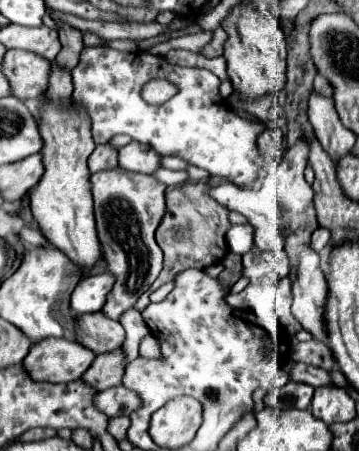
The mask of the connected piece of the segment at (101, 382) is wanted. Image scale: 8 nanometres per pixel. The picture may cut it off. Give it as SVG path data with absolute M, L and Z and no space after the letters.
M118 349L118 353L96 355L94 363L82 375L82 379L92 387L96 387L98 391L104 391L108 387L122 385L124 369L126 369L126 353L124 349Z

